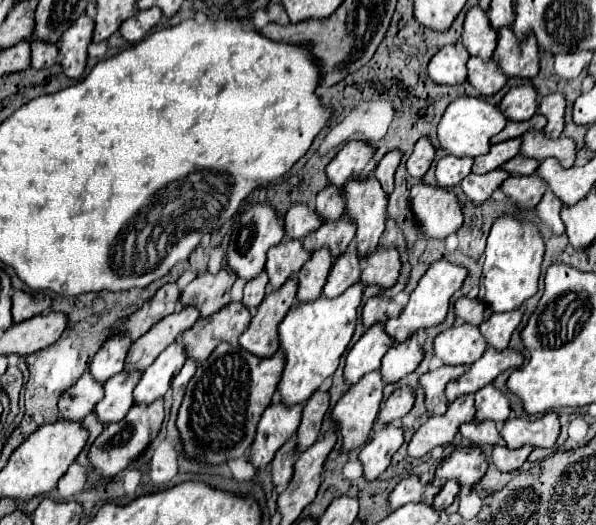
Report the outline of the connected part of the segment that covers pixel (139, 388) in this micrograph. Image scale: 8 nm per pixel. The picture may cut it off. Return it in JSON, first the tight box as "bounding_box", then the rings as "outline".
{"bounding_box":[135,340,187,402],"outline":[[[175,340],[143,372],[141,380],[135,386],[135,402],[153,402],[157,398],[161,398],[169,390],[175,374],[181,370],[185,360],[187,360],[185,346],[181,344],[181,340]]]}

